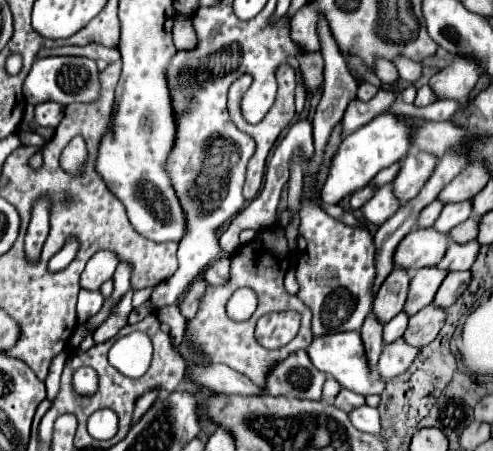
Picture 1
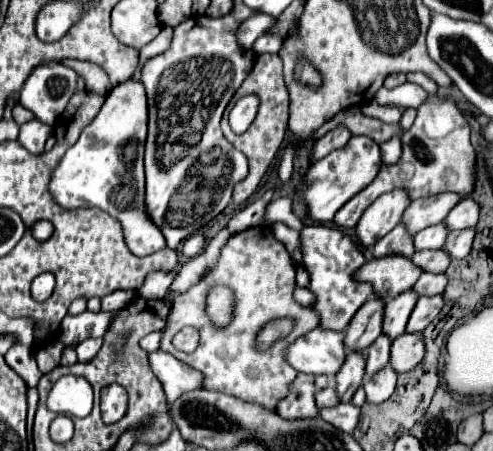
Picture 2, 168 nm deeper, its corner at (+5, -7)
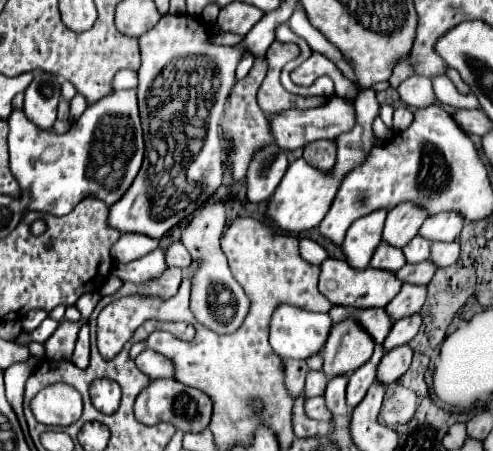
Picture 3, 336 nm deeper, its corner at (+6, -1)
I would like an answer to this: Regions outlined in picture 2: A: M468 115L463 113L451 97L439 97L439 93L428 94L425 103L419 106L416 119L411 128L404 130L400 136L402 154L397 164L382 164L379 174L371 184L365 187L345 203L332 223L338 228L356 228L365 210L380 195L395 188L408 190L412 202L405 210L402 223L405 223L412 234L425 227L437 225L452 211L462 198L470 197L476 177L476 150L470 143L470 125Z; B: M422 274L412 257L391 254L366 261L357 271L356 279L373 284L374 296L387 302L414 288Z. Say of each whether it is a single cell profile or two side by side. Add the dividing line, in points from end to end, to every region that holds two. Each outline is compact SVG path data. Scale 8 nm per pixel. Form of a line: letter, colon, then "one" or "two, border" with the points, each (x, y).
A: two, border (462, 197), (457, 192), (446, 190), (412, 200)
B: one

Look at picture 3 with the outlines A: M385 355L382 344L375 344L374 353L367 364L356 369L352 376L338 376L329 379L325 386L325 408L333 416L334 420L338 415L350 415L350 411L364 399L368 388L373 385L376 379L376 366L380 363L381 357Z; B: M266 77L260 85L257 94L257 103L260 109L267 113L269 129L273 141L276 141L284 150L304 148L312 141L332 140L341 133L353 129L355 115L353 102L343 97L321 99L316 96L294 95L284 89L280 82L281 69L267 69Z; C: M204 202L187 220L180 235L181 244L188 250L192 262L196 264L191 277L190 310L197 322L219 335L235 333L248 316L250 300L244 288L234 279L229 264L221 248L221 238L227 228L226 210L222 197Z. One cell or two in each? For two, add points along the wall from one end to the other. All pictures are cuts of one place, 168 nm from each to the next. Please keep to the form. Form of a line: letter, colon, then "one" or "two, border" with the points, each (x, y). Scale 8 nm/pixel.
A: two, border (348, 376), (344, 396), (346, 406), (350, 410)
B: two, border (323, 101), (314, 107), (279, 109), (268, 115)
C: one

